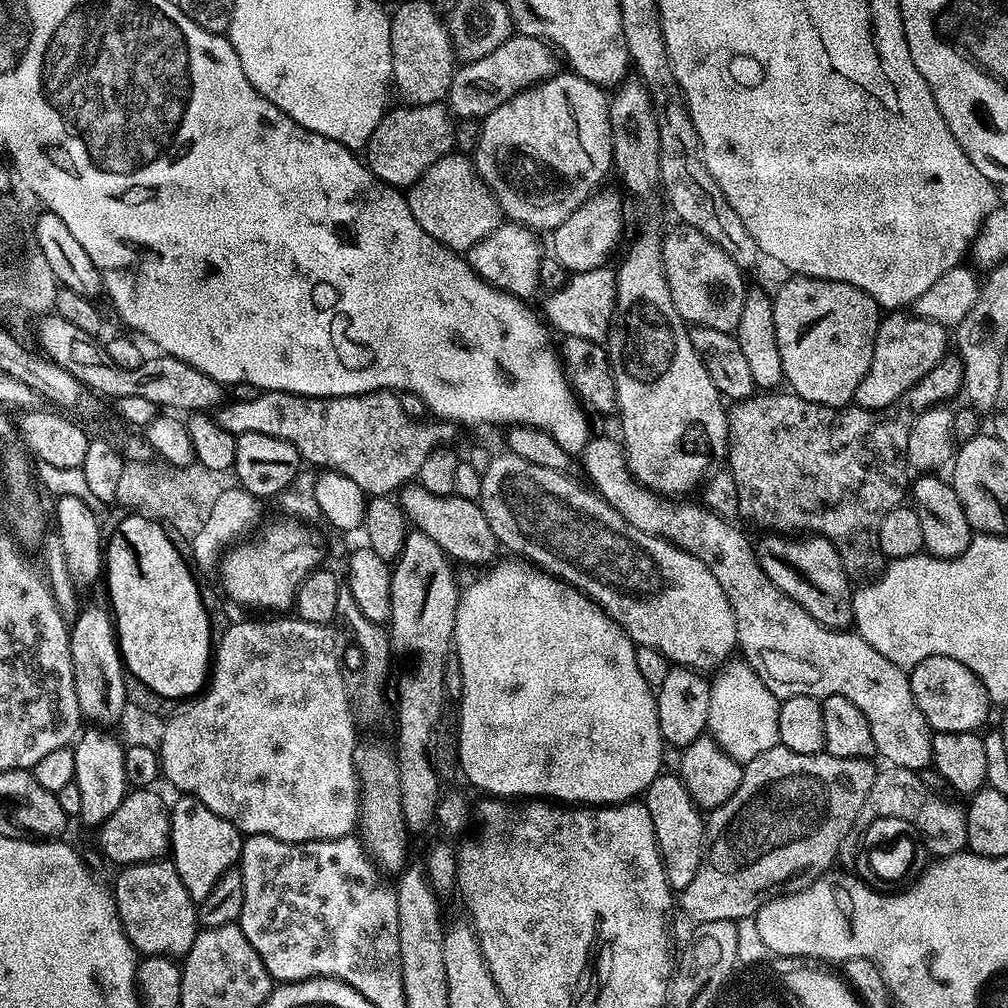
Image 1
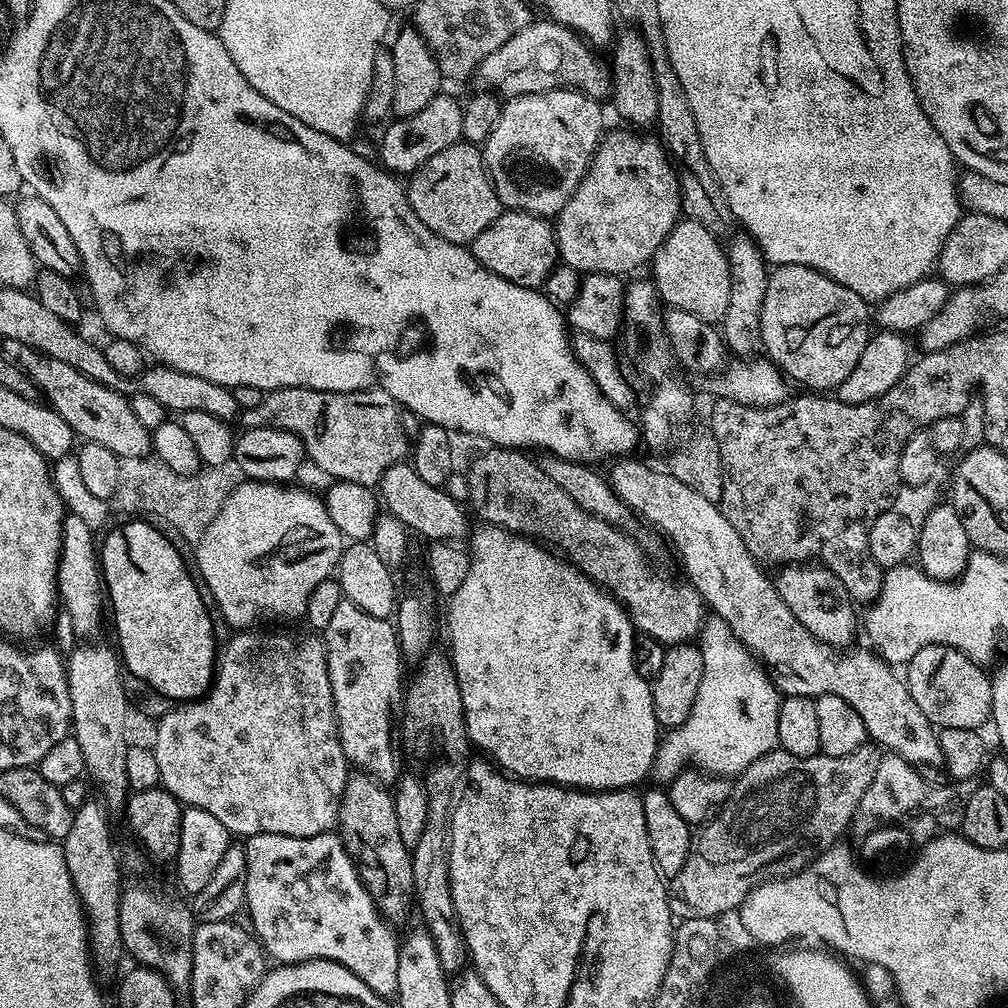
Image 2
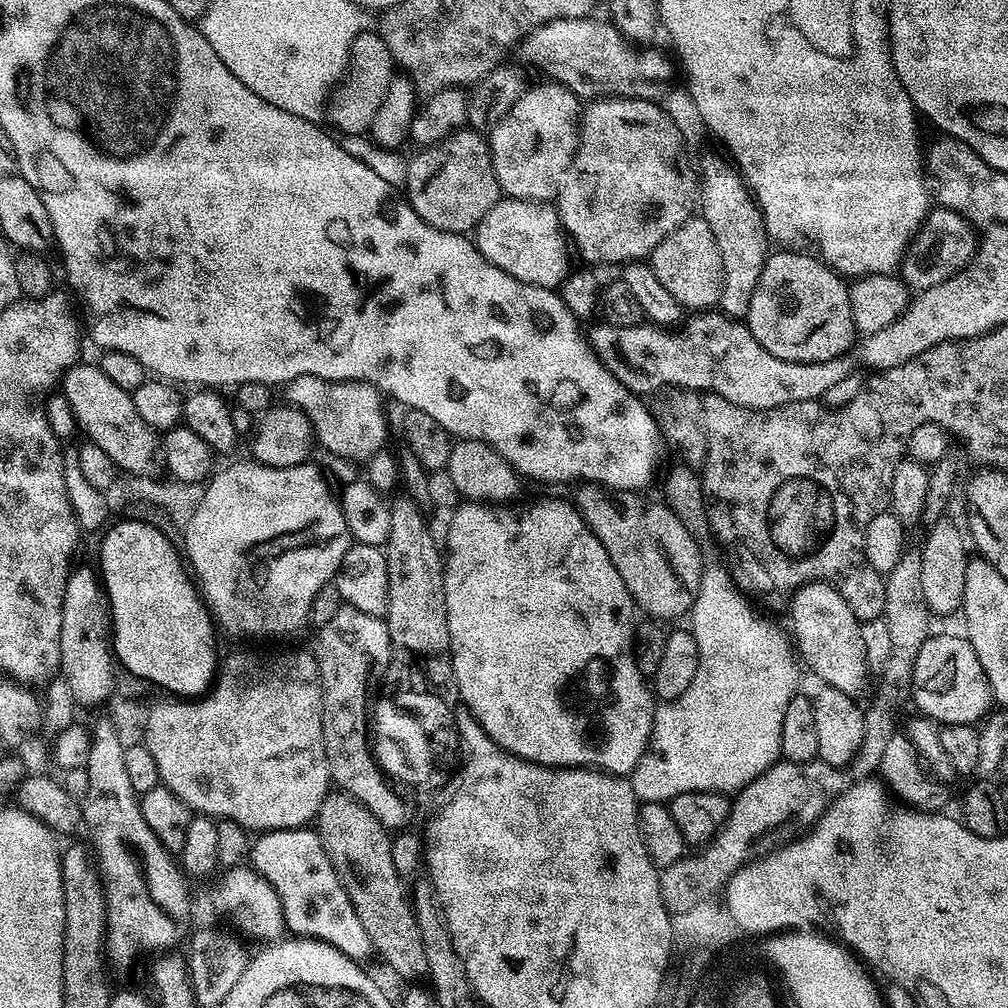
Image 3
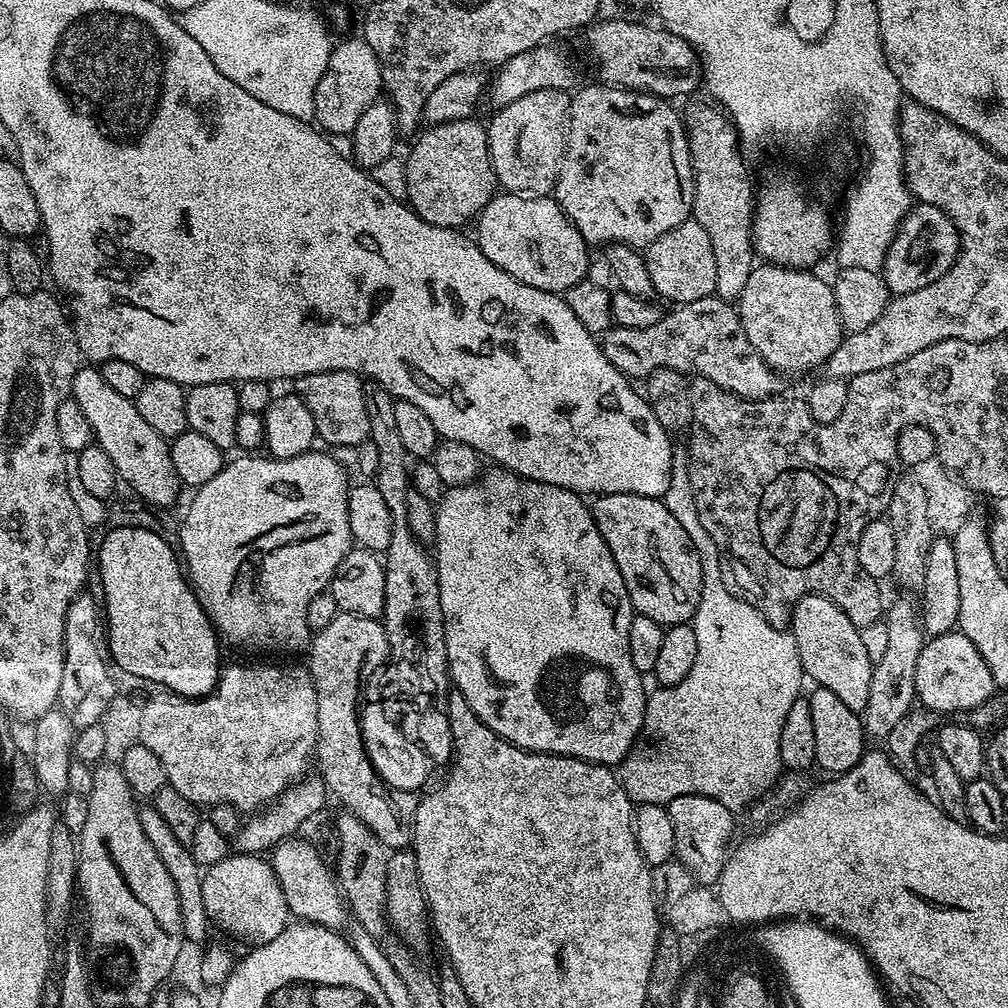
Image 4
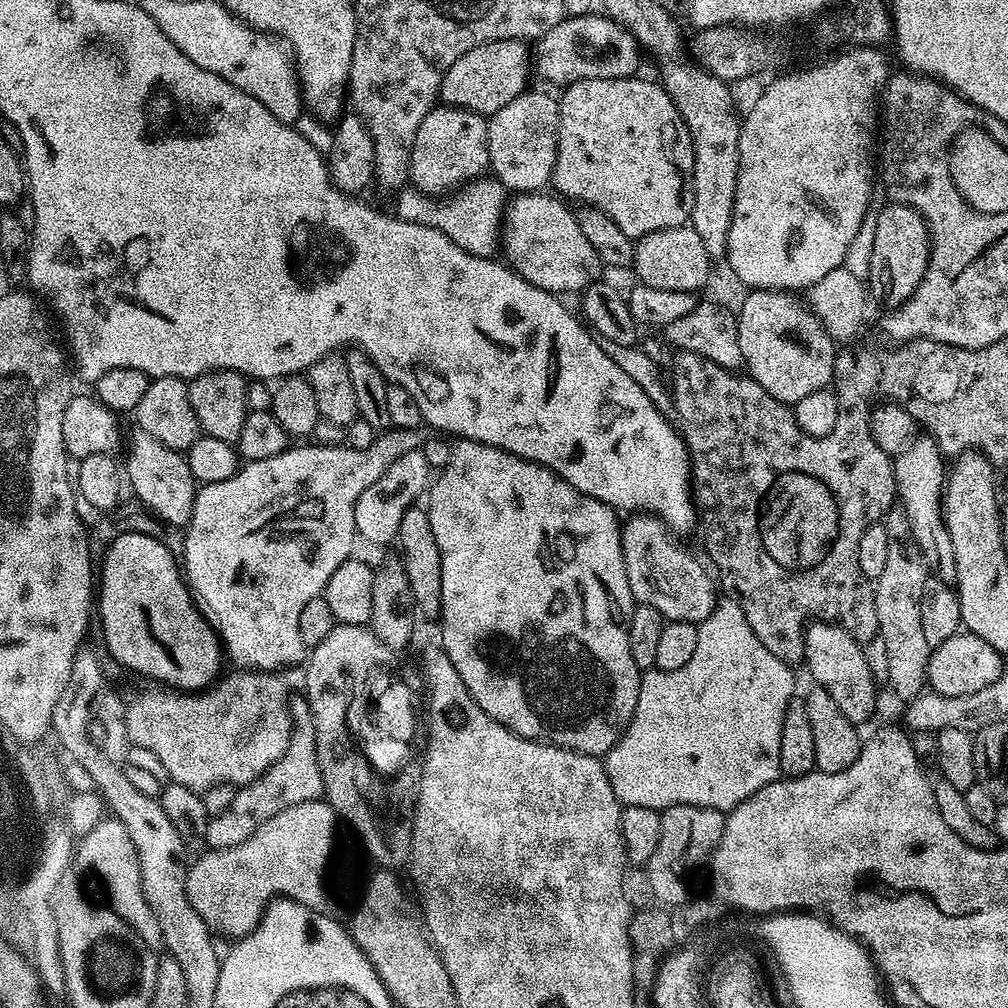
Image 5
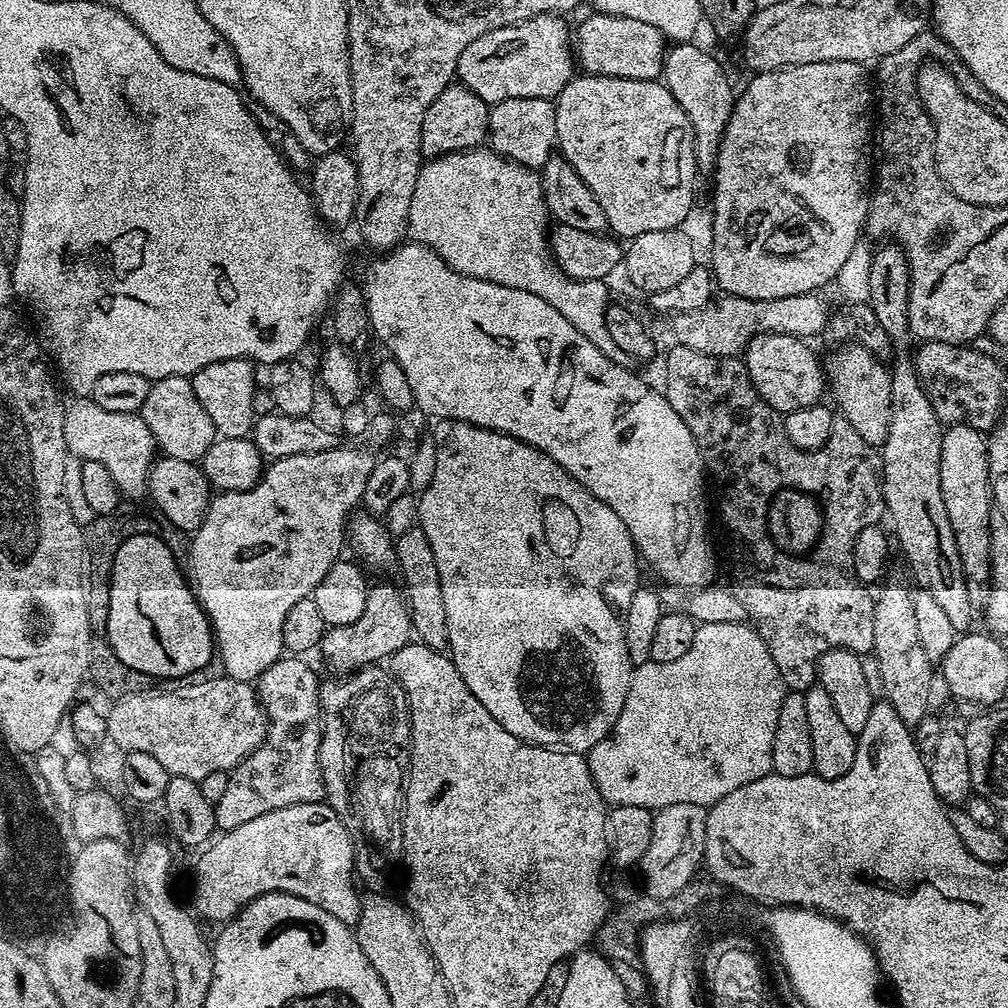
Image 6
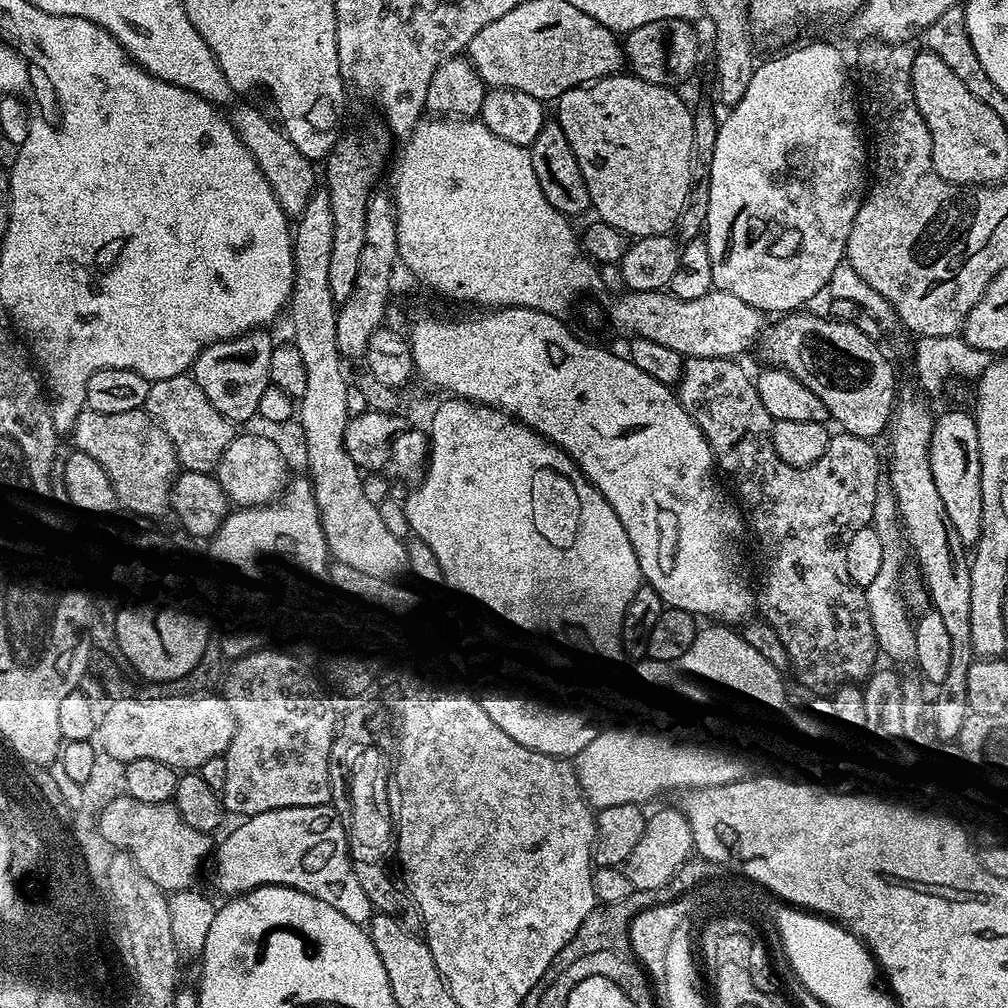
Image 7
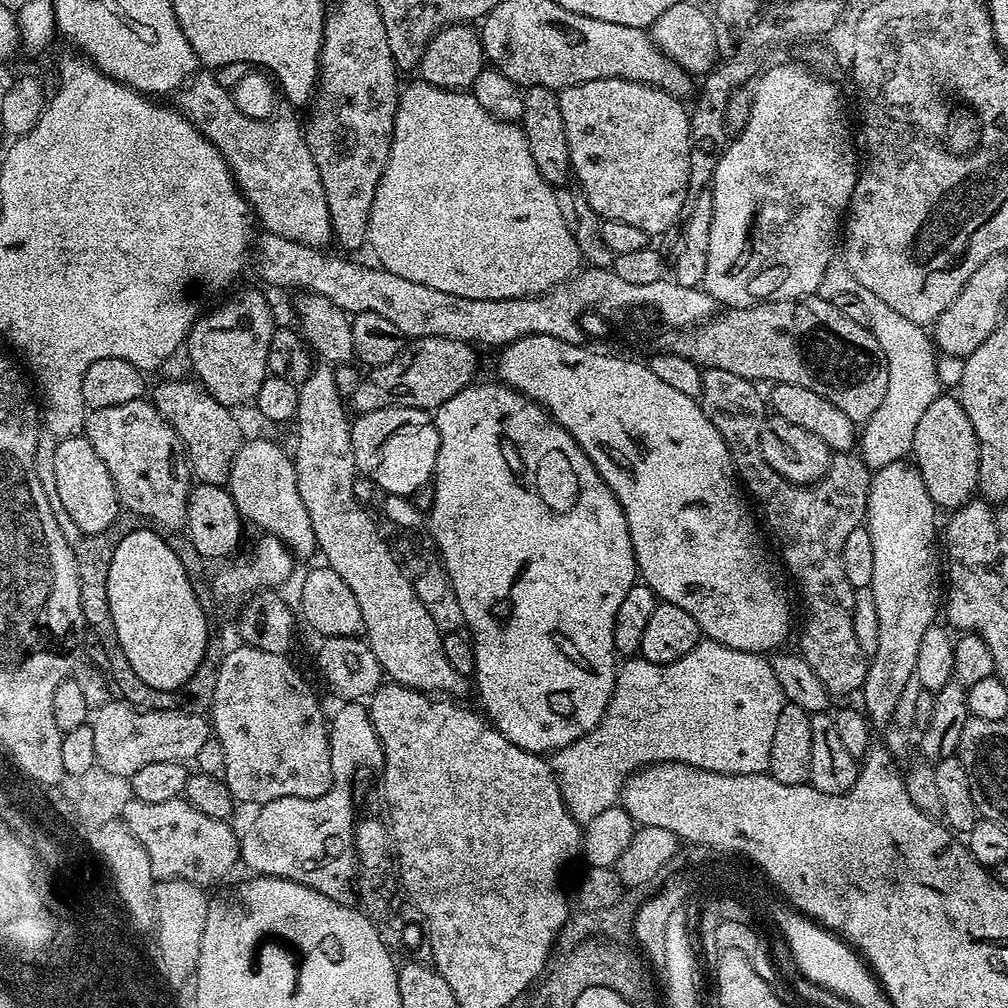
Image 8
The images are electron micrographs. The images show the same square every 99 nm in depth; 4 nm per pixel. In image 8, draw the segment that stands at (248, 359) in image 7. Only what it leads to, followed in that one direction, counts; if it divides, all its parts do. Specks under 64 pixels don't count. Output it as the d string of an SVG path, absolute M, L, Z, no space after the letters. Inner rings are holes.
M256 288L235 292L220 302L225 304L217 303L213 312L208 310L201 314L193 322L186 341L188 360L196 371L195 379L215 400L233 410L240 405L251 405L258 394L258 386L262 386L270 374L268 355L274 331L272 308L267 298Z

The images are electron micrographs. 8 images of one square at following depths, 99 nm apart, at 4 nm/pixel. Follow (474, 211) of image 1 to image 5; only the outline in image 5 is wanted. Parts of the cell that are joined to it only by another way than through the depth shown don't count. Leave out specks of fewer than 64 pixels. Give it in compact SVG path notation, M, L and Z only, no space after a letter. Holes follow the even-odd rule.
M431 108L418 126L414 150L410 154L411 187L425 196L443 198L465 184L479 180L489 171L488 121L468 108Z

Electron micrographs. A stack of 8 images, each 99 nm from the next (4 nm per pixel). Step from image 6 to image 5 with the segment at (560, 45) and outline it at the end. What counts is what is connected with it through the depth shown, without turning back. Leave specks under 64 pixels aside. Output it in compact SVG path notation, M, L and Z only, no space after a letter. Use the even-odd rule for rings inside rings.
M499 40L466 50L442 78L439 99L450 108L468 108L485 118L493 116L506 102L514 102L529 87L530 48L522 40Z

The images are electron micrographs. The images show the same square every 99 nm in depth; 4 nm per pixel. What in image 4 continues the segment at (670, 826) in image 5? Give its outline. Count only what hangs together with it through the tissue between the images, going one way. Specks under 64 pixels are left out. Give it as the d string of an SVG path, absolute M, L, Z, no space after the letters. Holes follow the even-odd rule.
M682 794L682 798L674 798L666 807L670 822L674 822L675 859L684 865L697 885L715 885L730 855L732 831L736 828L737 817L726 806L722 806L722 802L702 794Z

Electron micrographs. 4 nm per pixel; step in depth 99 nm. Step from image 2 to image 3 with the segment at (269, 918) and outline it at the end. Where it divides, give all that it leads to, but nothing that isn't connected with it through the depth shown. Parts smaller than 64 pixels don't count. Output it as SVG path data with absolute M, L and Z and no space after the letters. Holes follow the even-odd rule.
M305 826L259 833L250 844L250 867L276 892L280 899L283 927L287 931L289 928L292 931L289 933L293 937L321 940L357 962L364 962L368 955L370 957L373 955L374 949L370 942L370 934L366 934L362 921L358 918L358 910L354 910L354 906L350 902L350 894L346 894L346 890L342 886L342 882L322 846L319 832Z

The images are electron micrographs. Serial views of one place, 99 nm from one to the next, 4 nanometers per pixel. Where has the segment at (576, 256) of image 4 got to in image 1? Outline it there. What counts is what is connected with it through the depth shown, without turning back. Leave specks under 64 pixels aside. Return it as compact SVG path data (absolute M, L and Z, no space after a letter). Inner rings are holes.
M501 222L486 238L482 238L473 248L466 253L468 264L487 284L502 292L508 292L511 296L529 298L540 288L540 257L542 249L536 241L537 233L531 228L525 228L523 224Z

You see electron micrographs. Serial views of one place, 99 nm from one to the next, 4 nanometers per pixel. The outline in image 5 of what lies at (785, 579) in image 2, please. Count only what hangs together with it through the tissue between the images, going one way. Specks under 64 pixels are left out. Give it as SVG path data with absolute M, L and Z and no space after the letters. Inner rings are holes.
M812 622L804 630L804 659L808 672L815 683L838 705L838 710L850 718L857 726L864 723L876 712L876 676L872 673L872 664L863 652L861 641L852 637L836 624Z

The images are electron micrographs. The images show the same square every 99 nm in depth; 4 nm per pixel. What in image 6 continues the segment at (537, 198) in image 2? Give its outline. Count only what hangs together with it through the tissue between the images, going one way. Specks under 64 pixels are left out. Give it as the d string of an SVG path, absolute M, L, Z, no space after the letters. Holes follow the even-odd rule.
M506 98L506 102L491 105L486 140L498 155L523 168L539 170L557 147L555 103L542 98Z

